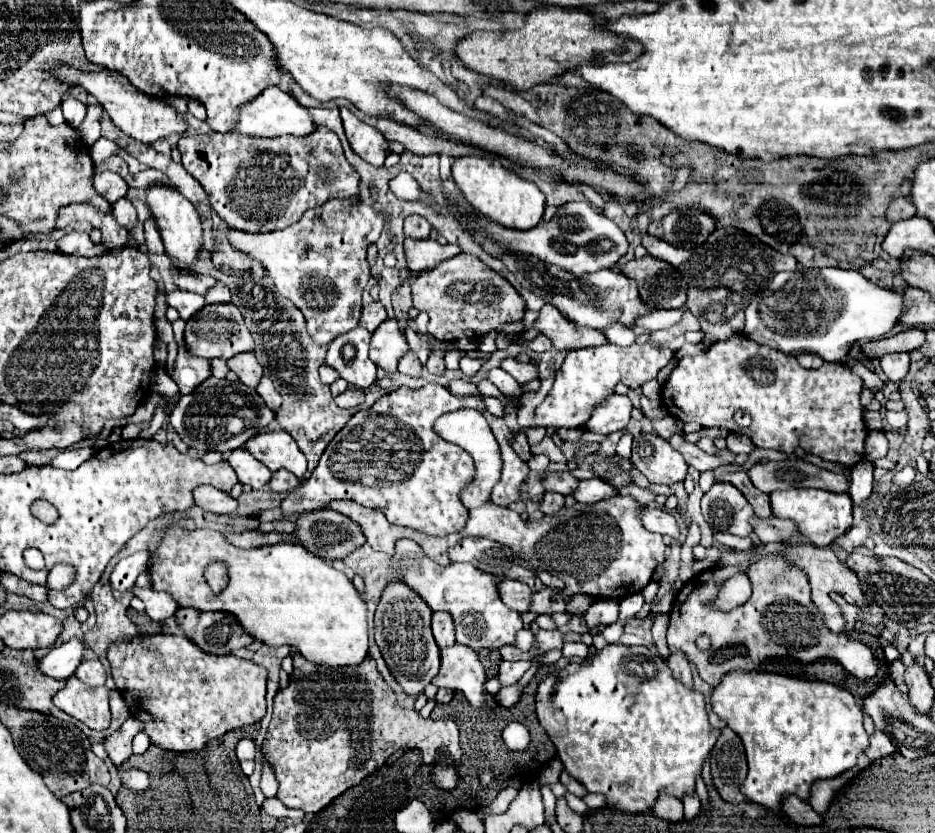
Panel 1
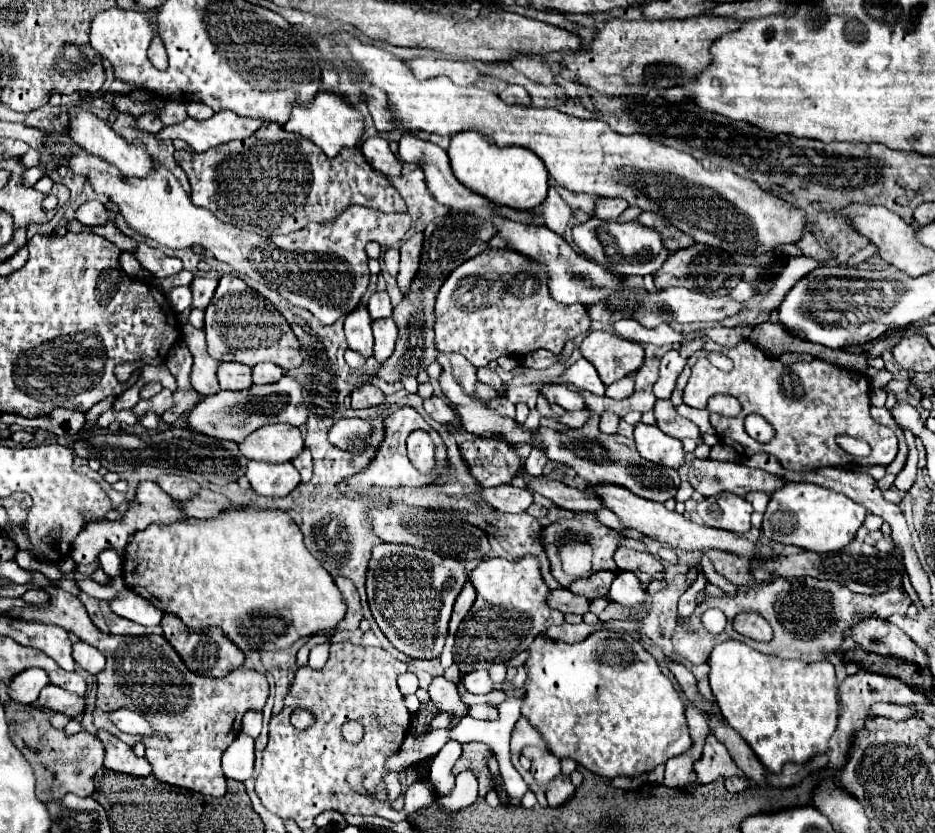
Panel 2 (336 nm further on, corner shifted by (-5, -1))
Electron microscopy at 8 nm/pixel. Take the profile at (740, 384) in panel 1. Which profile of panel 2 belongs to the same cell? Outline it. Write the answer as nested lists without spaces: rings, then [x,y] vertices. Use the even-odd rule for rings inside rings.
[[[711,339],[703,347],[709,353],[723,353],[733,361],[733,369],[729,373],[719,371],[707,357],[699,357],[691,367],[691,377],[683,393],[683,403],[695,409],[705,409],[711,395],[729,393],[739,399],[743,411],[737,417],[723,417],[711,413],[711,425],[717,429],[719,441],[733,447],[739,455],[749,457],[763,449],[779,459],[785,469],[817,469],[817,467],[835,467],[835,465],[889,465],[897,455],[897,437],[889,427],[883,427],[873,421],[869,415],[869,379],[861,373],[851,373],[841,367],[835,367],[827,361],[813,359],[811,363],[799,361],[793,365],[783,365],[779,359],[767,357],[757,345],[751,341],[741,341],[735,347],[721,347]],[[789,375],[789,379],[787,379]],[[789,383],[789,397],[787,397]],[[757,413],[765,417],[773,429],[775,437],[769,443],[757,443],[745,433],[743,421],[747,415]],[[839,435],[849,435],[855,439],[865,439],[871,445],[869,457],[855,457],[843,451],[837,445]]]

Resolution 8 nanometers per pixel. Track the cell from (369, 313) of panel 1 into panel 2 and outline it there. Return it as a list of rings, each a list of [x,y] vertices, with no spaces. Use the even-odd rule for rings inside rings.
[[[377,291],[375,295],[371,295],[369,303],[367,303],[367,309],[369,309],[369,315],[371,319],[383,319],[383,317],[391,317],[391,303],[389,303],[389,295],[387,291]]]

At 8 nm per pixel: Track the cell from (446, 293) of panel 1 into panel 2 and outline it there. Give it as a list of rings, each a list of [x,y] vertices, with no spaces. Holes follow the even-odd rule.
[[[487,249],[471,261],[459,265],[459,269],[455,269],[455,273],[451,273],[451,277],[443,283],[435,303],[437,351],[461,353],[477,369],[501,355],[527,355],[541,347],[559,355],[569,339],[575,339],[589,329],[589,315],[583,305],[563,305],[551,301],[545,279],[547,277],[543,277],[543,271],[535,265],[535,261],[527,261],[527,257],[519,257],[519,253],[511,253],[509,249]]]

